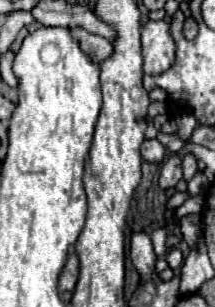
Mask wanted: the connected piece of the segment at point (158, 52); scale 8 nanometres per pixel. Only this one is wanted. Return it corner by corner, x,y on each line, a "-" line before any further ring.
147,21
141,29
141,45
143,45
143,71
147,75
159,75
173,65
175,41
169,33
167,21

